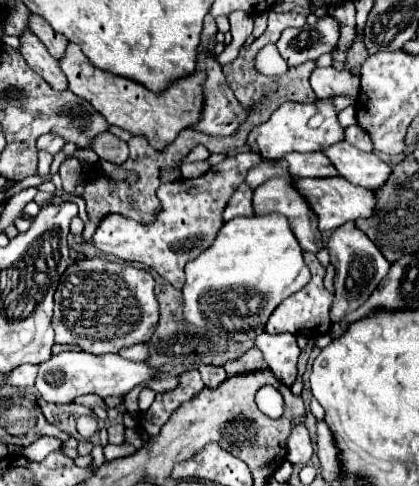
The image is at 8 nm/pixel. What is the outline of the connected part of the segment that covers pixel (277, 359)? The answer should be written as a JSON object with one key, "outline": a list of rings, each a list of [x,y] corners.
{"outline":[[[262,333],[256,337],[256,347],[262,351],[270,371],[278,381],[284,381],[284,385],[294,385],[296,381],[296,363],[300,357],[300,349],[296,345],[296,337],[290,333],[270,335]]]}

